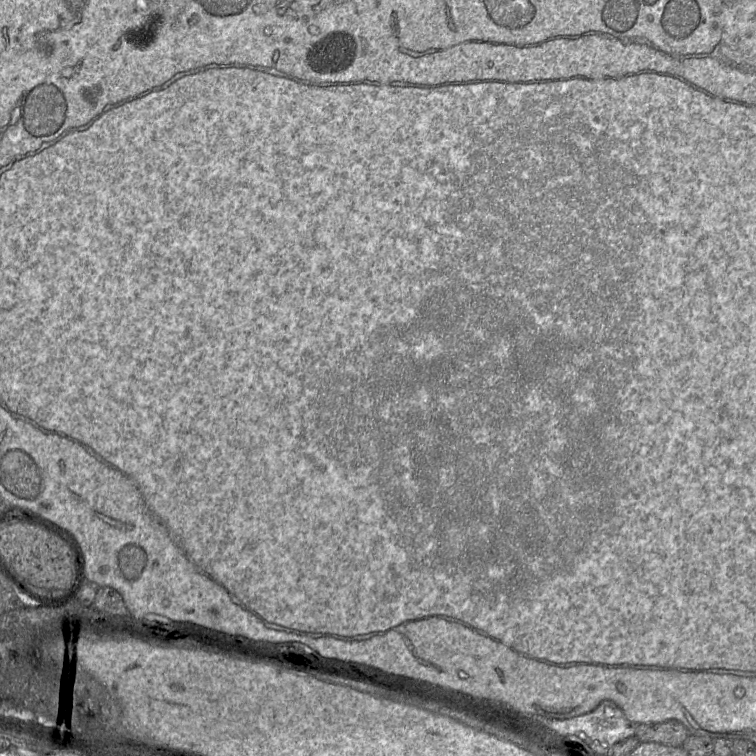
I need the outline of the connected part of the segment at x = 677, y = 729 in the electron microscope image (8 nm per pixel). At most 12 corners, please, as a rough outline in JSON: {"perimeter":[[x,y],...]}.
{"perimeter":[[675,720],[637,725],[640,742],[681,746],[690,735]]}

